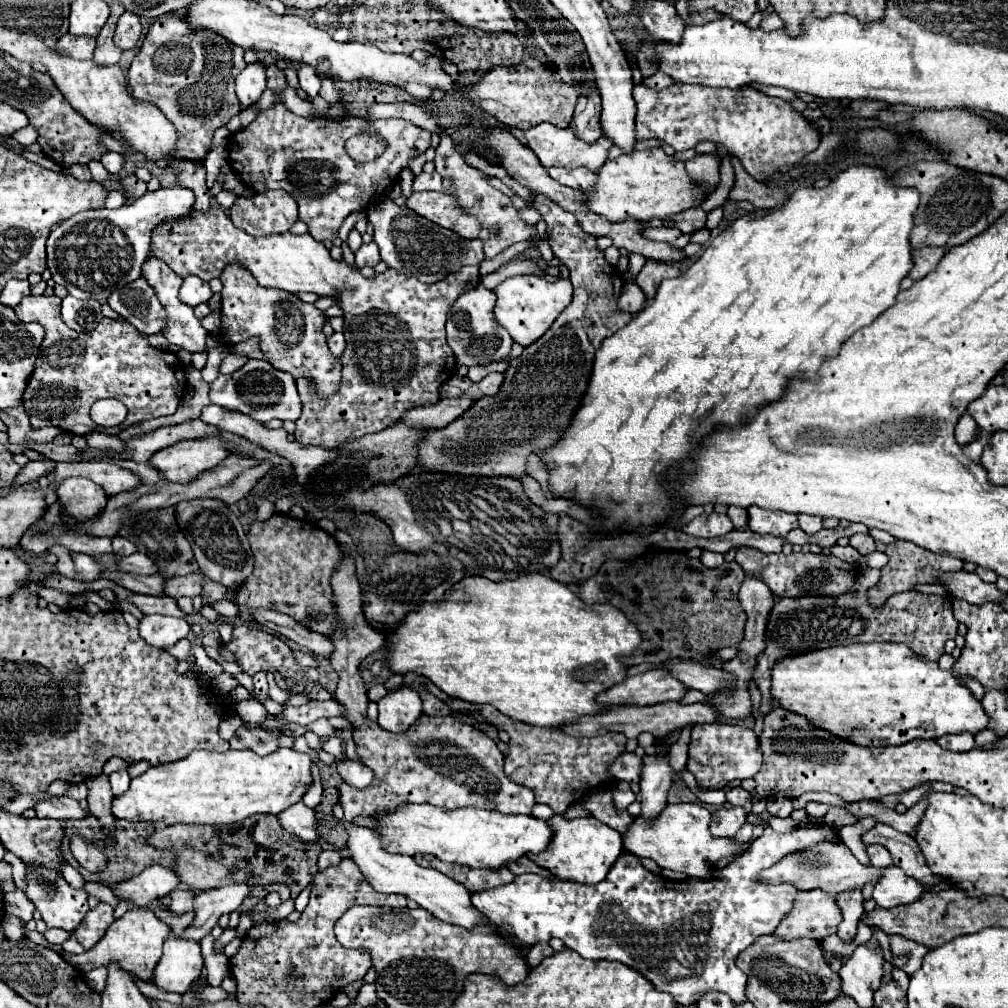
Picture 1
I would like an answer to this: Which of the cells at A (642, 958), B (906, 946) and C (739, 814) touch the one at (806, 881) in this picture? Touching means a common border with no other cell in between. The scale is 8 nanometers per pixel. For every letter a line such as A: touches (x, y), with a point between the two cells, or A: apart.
A: touches (785, 857)
B: apart
C: apart

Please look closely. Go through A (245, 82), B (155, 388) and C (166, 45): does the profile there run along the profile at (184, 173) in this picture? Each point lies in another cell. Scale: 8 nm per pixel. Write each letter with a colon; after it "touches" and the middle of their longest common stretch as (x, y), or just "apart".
A: apart
B: apart
C: touches (190, 159)

